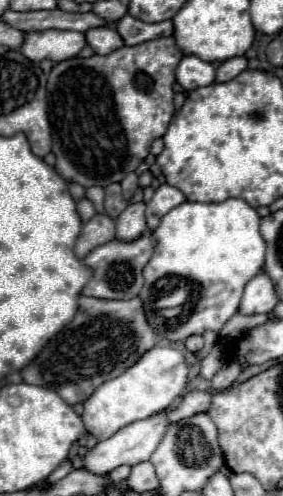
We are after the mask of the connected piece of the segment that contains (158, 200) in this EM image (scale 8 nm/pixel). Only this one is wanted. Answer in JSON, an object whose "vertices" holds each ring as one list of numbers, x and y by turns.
{"vertices":[[164,183,156,189,152,201,146,203,146,223,150,229,156,229,160,219,174,207,178,207,180,203,184,203,186,197,184,193,180,193,180,189]]}

